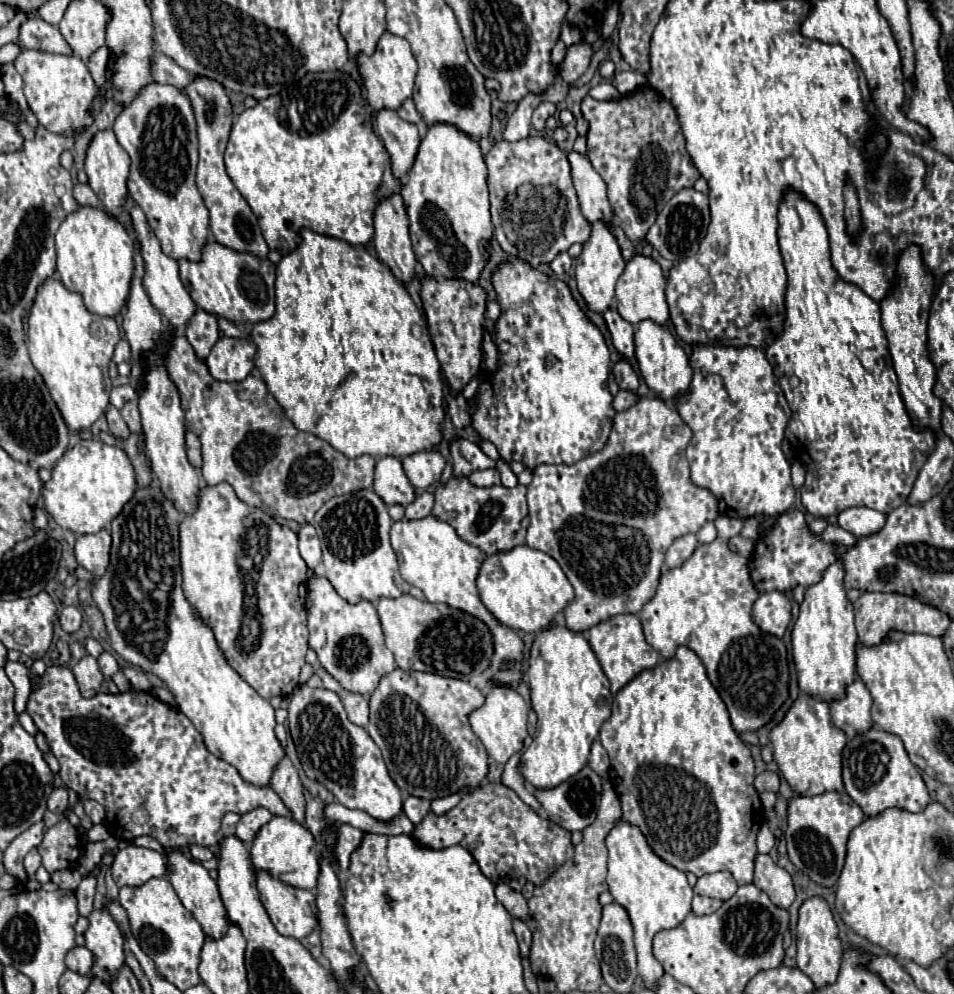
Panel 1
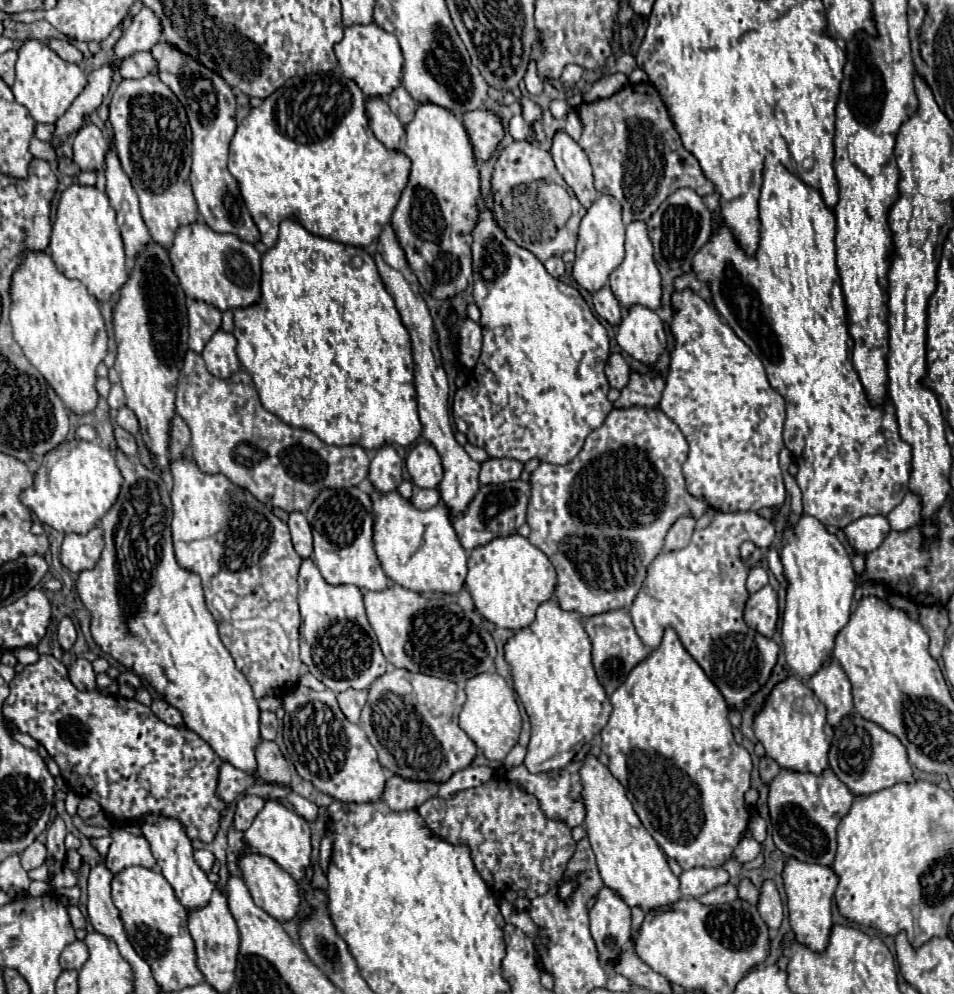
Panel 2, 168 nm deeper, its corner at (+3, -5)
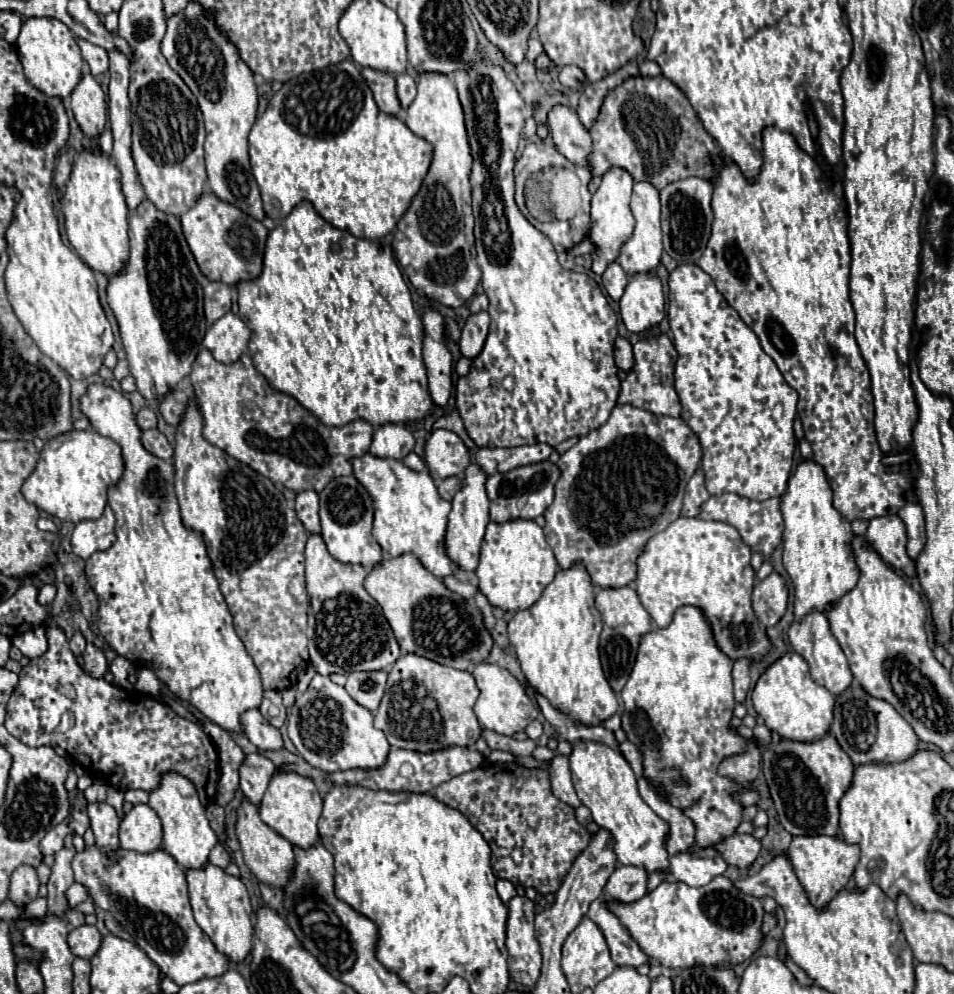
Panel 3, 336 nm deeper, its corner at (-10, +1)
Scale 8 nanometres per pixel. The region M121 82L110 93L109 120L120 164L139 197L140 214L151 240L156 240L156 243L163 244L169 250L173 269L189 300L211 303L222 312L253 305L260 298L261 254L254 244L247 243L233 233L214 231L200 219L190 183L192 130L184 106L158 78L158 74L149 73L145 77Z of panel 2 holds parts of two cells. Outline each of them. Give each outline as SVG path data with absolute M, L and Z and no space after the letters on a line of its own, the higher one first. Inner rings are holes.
M149 73L145 77L139 77L138 79L126 79L121 82L122 83L118 85L116 90L113 90L110 93L112 100L109 104L109 120L113 128L115 148L122 169L130 178L130 181L132 182L132 187L134 187L134 191L136 191L136 194L139 197L140 214L142 214L144 224L146 224L146 228L151 235L151 240L156 240L156 243L161 243L163 244L164 248L170 250L170 246L172 245L173 239L176 234L176 228L183 227L185 224L195 223L195 221L200 220L197 202L194 197L194 192L190 183L190 172L192 164L192 130L190 128L184 106L182 106L182 103L180 103L178 97L176 97L176 95L172 93L172 90L170 90L167 85L158 78L158 74Z
M200 219L195 223L176 228L169 257L187 298L211 303L224 312L228 309L249 307L260 298L261 254L258 252L254 244L247 243L233 233L214 231L205 221Z

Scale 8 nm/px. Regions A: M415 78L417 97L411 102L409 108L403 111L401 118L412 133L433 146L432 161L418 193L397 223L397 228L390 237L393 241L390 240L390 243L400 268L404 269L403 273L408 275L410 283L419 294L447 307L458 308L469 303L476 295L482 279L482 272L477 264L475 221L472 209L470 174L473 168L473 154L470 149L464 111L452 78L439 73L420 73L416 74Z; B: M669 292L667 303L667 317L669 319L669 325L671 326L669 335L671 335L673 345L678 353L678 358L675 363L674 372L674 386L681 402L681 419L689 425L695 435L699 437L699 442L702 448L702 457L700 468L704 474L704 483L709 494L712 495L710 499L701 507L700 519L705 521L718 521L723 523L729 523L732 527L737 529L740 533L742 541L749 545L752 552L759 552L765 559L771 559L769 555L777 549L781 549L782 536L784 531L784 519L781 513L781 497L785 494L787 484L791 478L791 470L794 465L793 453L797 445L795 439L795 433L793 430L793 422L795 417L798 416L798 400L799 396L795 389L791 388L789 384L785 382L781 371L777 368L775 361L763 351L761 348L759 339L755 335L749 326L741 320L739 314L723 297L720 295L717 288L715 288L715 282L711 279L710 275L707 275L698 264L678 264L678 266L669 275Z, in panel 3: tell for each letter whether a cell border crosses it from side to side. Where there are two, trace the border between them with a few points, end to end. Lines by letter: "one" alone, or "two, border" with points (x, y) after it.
A: one
B: two, border (712, 496), (732, 492), (752, 500), (764, 500), (773, 496), (780, 497)

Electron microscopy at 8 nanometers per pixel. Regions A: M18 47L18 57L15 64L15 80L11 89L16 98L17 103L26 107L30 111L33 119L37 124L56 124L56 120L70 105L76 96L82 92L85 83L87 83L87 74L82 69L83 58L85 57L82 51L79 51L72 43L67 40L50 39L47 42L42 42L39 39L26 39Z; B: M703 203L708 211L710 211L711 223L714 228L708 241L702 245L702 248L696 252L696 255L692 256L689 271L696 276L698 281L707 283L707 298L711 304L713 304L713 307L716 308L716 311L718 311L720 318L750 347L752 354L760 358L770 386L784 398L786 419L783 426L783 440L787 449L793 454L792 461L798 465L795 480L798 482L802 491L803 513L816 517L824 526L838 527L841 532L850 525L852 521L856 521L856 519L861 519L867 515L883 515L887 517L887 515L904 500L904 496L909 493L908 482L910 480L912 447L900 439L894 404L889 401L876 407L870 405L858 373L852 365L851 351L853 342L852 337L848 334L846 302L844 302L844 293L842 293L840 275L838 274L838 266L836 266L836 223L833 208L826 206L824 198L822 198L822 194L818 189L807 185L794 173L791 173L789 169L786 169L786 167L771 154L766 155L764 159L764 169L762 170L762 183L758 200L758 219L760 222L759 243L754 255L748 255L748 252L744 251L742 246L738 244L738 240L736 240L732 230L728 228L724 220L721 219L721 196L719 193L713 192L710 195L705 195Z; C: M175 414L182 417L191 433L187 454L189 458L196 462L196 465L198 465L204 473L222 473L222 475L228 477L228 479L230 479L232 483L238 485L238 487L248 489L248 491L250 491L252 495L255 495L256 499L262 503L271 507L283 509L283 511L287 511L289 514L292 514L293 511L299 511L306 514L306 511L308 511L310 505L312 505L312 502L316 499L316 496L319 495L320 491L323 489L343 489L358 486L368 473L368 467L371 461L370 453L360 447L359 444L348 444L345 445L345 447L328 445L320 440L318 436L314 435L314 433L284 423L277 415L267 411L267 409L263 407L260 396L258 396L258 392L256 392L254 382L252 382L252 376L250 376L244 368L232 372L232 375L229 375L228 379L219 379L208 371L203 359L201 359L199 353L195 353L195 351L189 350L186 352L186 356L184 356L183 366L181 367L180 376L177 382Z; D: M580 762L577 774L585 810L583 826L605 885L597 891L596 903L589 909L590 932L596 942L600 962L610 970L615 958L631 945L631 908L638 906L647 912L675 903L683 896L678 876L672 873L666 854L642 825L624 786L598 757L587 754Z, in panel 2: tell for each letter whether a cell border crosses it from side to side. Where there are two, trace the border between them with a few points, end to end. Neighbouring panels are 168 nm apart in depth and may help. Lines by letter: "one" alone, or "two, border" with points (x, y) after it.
A: two, border (46, 43), (62, 58), (69, 62), (74, 62), (81, 67)
B: one
C: one
D: two, border (605, 887), (610, 886), (613, 888), (631, 907)

